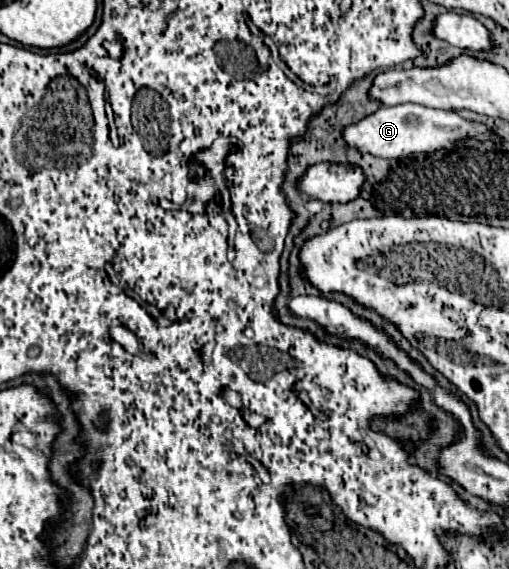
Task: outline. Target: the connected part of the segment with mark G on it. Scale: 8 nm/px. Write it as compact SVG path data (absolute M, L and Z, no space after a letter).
M404 103L394 107L380 107L376 113L366 115L364 119L346 125L342 129L342 139L348 147L358 149L360 153L370 153L374 157L408 157L412 153L430 153L438 149L450 149L458 139L466 137L478 137L478 139L490 139L492 133L482 123L470 123L464 121L456 111L444 111L444 109L430 109L424 105Z

